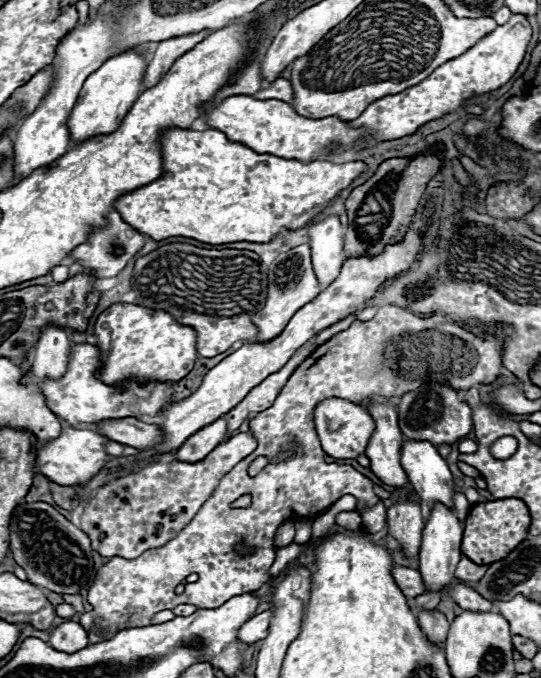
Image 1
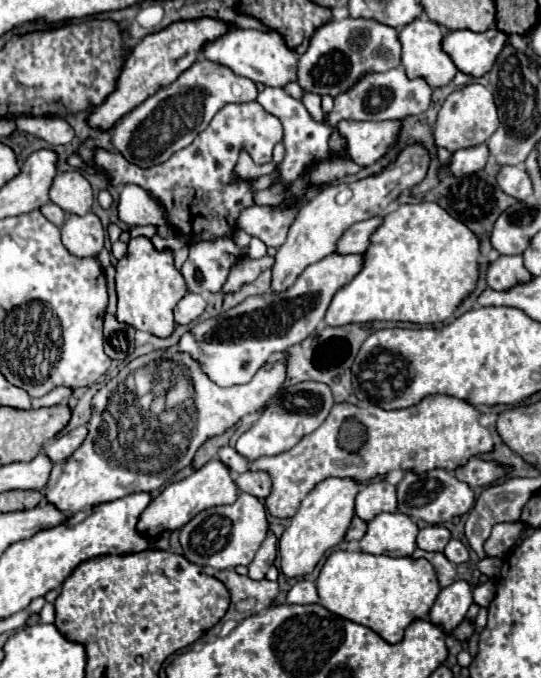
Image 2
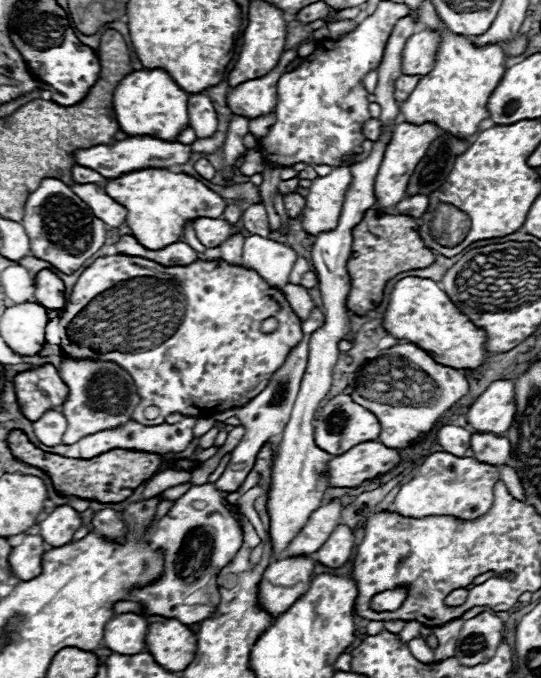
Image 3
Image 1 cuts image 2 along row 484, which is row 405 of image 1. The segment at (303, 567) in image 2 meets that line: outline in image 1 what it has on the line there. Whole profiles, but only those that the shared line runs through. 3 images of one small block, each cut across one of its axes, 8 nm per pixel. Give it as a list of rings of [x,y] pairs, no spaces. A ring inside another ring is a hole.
[[[344,398],[322,400],[314,410],[314,424],[326,454],[334,458],[358,458],[358,454],[364,454],[366,444],[374,432],[372,416],[360,404],[354,404]]]

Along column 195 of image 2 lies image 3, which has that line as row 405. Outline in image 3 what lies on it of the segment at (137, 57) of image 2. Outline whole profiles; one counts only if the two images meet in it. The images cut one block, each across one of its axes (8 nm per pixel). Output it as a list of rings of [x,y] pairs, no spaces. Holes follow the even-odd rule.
[[[52,364],[20,372],[14,376],[14,388],[22,414],[32,422],[40,418],[44,410],[58,410],[68,398],[68,386]]]

